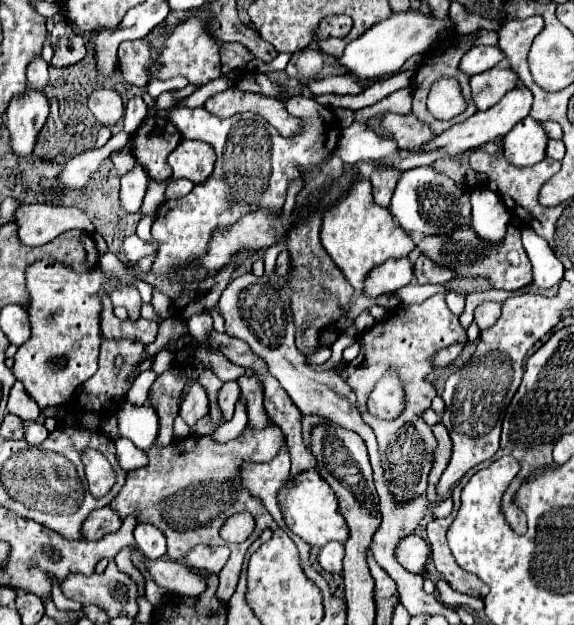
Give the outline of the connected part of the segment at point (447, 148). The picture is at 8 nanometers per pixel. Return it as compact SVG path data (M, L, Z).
M519 84L515 90L507 92L505 98L501 98L501 102L497 106L493 106L491 110L485 110L485 112L475 112L471 118L467 118L465 122L461 124L455 124L451 126L449 130L445 130L443 134L435 136L431 142L419 146L419 148L411 148L411 150L399 150L399 160L393 162L389 158L385 160L377 160L375 164L377 166L387 166L387 168L397 168L397 170L411 170L411 168L417 168L417 166L431 166L435 160L439 158L445 158L445 156L451 156L451 158L457 158L461 156L463 152L471 150L471 148L479 148L495 138L503 138L517 122L521 122L523 118L529 116L531 112L531 104L533 104L533 94L523 86Z

